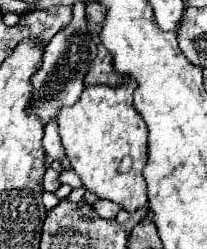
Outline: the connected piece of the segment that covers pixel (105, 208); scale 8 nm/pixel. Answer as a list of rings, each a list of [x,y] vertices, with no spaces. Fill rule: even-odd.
[[[96,200],[96,202],[92,204],[92,208],[94,208],[94,212],[96,212],[100,218],[116,218],[116,214],[118,214],[118,210],[120,210],[120,206],[116,206],[116,204],[110,202],[110,200]]]

